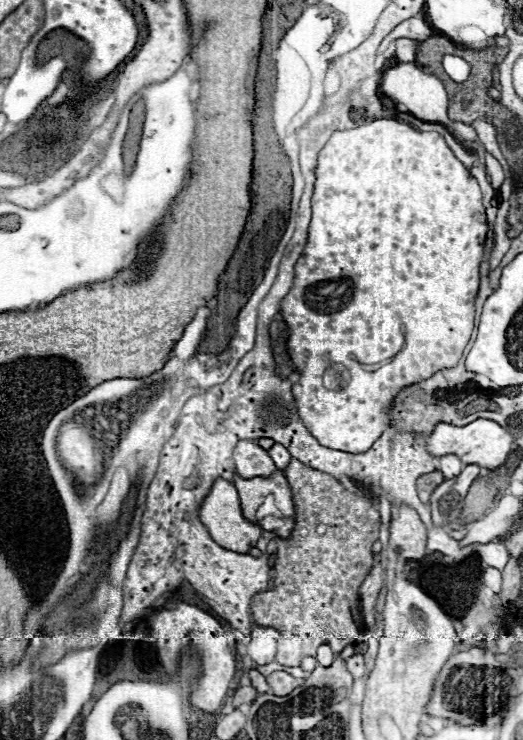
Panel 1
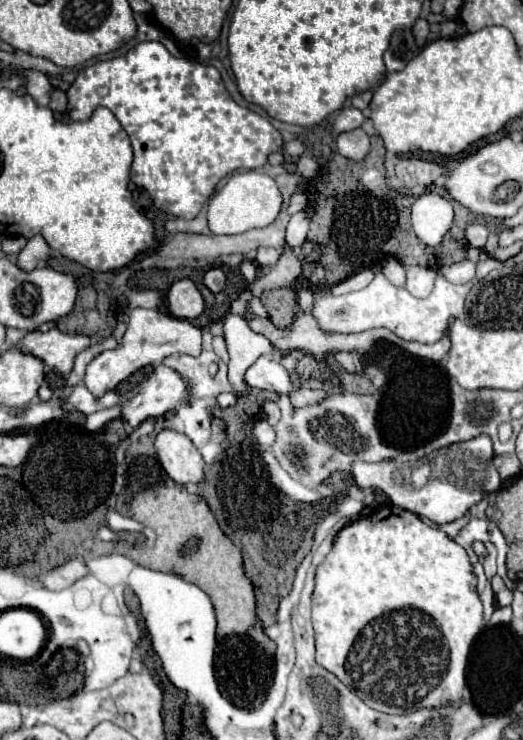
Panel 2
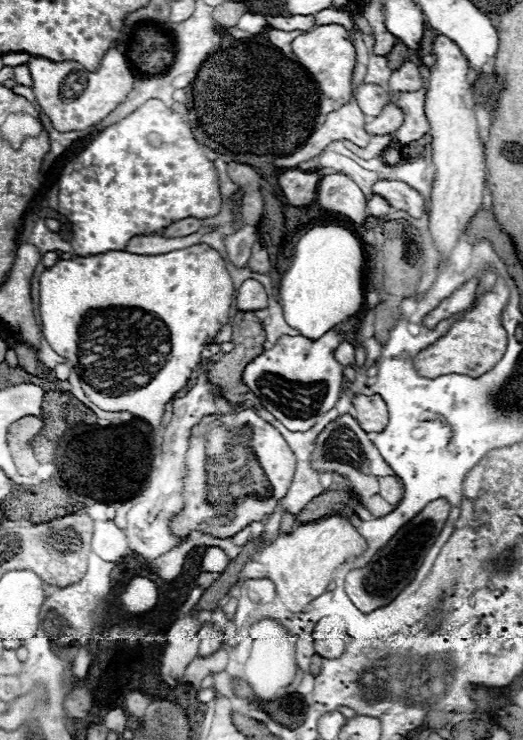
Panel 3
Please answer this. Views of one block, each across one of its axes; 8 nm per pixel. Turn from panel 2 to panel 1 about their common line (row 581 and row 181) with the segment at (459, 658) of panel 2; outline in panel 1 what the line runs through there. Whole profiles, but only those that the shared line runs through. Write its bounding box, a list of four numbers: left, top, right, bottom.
[280,118,488,454]

